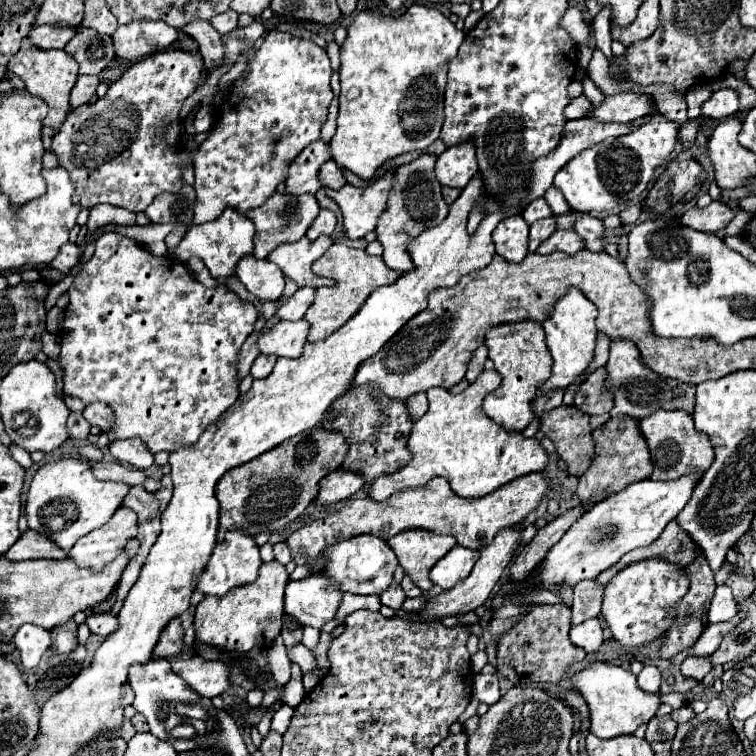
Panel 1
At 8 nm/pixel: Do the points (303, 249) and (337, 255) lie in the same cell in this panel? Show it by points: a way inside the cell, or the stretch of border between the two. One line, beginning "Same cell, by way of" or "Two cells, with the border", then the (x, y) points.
Two cells, with the border (316, 288), (336, 285), (335, 280), (321, 277), (312, 270), (312, 266), (325, 254), (327, 249), (334, 245), (334, 242)

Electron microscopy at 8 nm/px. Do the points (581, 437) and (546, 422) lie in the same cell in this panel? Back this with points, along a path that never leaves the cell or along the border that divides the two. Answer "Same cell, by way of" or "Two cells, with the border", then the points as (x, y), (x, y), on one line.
Same cell, by way of (580, 438)

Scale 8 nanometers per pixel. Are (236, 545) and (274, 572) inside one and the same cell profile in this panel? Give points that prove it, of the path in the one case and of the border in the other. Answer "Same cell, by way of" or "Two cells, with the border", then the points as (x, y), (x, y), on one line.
Two cells, with the border (206, 596), (219, 598), (226, 595), (233, 587), (254, 583), (257, 577), (259, 577), (260, 568), (264, 562)

